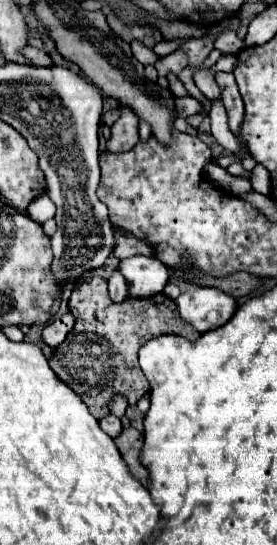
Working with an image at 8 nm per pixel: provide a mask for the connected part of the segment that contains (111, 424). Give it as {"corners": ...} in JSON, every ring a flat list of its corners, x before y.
{"corners":[[116,415,104,417,104,421,100,421,100,427,102,427,102,431,108,433,112,439,122,433,122,423,120,423,120,419,118,419]]}

